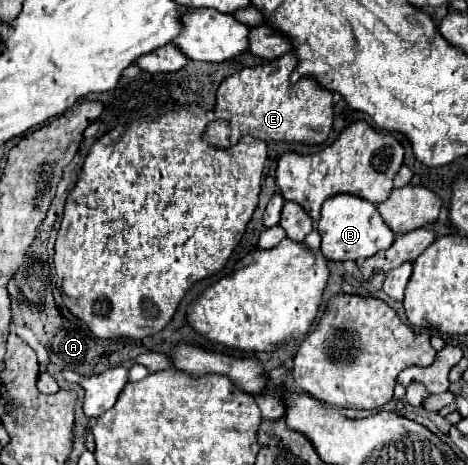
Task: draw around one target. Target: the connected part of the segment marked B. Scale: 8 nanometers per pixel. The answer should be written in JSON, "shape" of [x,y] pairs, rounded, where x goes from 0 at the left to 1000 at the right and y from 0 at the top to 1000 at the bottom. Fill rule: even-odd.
{"shape":[[[714,419],[709,428],[697,428],[675,492],[688,510],[688,548],[709,561],[782,557],[812,535],[829,535],[842,518],[842,501],[816,475],[803,441],[756,419]]]}

